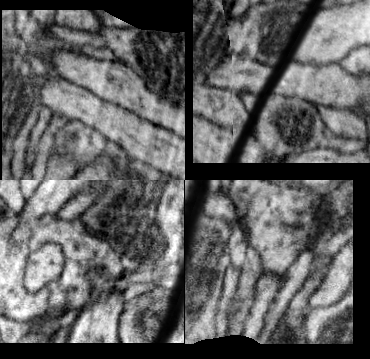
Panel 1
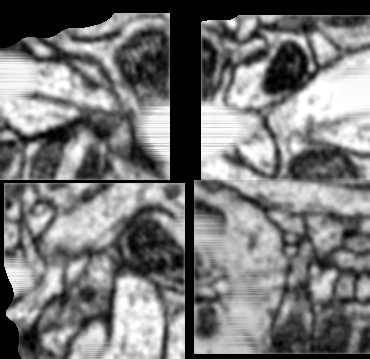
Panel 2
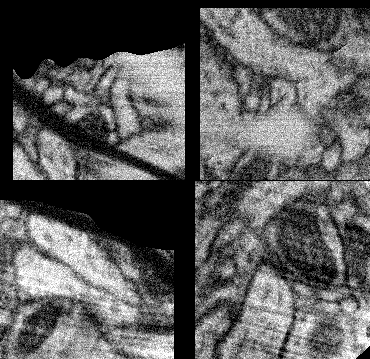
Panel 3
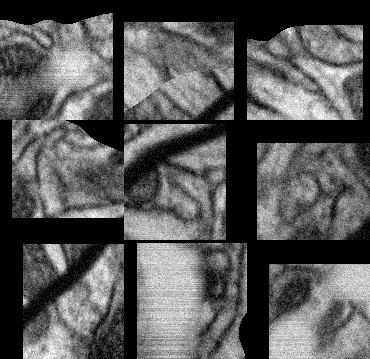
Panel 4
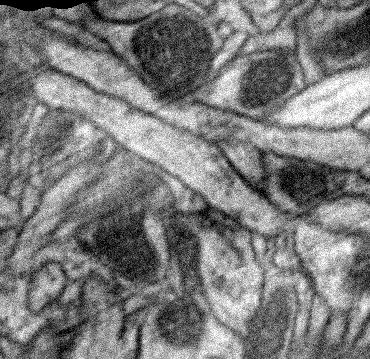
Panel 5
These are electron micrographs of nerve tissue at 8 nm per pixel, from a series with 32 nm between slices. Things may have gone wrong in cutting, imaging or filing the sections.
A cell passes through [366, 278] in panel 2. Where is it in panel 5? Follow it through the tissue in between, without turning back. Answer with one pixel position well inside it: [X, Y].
[334, 332]

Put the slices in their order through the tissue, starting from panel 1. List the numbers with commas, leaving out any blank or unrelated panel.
1, 5, 4, 3, 2

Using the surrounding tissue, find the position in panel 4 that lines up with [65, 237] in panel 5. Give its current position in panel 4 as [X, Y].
[320, 148]

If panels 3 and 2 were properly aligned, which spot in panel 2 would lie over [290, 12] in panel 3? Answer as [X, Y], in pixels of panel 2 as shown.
[307, 176]

